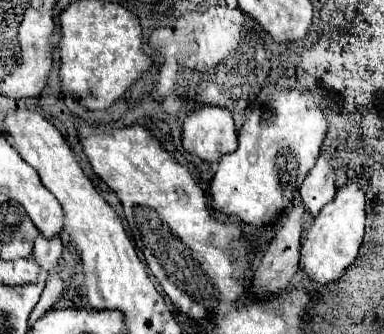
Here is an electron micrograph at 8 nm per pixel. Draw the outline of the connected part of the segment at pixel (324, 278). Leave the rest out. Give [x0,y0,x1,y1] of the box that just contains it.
[299,183,365,287]

